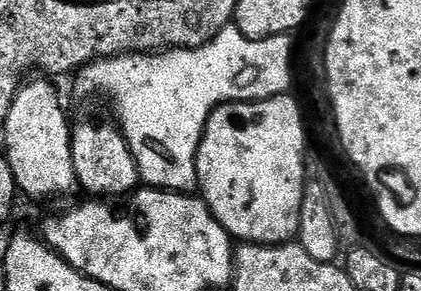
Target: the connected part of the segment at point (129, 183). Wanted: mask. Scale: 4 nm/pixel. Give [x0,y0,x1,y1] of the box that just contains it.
[70,121,140,200]

